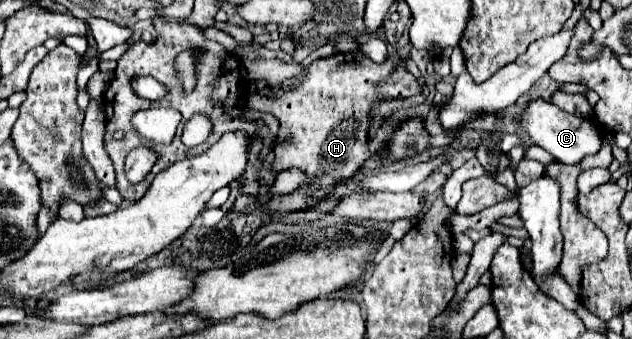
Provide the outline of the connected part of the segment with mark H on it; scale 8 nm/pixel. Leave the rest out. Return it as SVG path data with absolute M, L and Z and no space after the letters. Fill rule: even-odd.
M358 50L356 52L342 52L342 54L336 54L334 58L318 58L308 68L302 68L302 64L288 64L284 60L278 60L278 58L274 58L274 60L244 60L242 62L242 72L248 78L270 82L270 90L276 92L274 100L260 93L249 95L247 106L260 110L260 112L274 114L280 120L280 134L282 136L278 136L278 138L284 138L284 134L286 134L286 138L292 138L292 142L278 142L274 146L274 170L280 172L280 170L286 170L286 168L294 166L294 168L306 170L308 176L318 178L314 182L314 186L302 186L294 194L272 198L266 204L266 212L268 210L288 212L288 210L298 210L298 208L312 206L312 202L316 198L324 196L326 192L330 192L334 188L332 186L334 180L354 176L358 166L364 160L368 160L368 154L370 154L366 142L368 142L368 112L370 112L372 102L380 100L380 98L408 98L408 96L416 96L416 94L422 92L422 86L418 84L418 80L404 70L404 64L400 60L396 60L396 62L386 60L382 64L376 64L376 62L368 60ZM282 80L296 80L298 84L296 84L294 90L282 90L280 88Z

